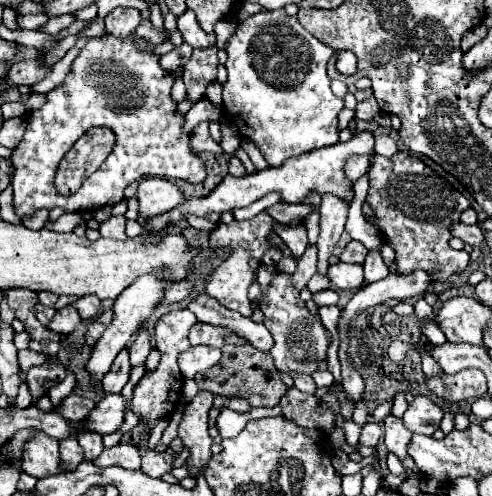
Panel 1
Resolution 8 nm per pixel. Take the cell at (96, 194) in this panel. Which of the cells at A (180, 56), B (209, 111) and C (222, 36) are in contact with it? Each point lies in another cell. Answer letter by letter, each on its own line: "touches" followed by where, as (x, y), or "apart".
A: touches (162, 67)
B: touches (181, 127)
C: apart

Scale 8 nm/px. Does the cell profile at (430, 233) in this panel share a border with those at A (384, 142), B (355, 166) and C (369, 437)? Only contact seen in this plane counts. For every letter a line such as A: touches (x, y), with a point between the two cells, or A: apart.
A: touches (387, 156)
B: touches (368, 166)
C: apart

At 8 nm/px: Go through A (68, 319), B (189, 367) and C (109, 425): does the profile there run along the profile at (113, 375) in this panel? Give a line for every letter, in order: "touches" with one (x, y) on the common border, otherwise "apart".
A: apart
B: apart
C: touches (112, 393)

